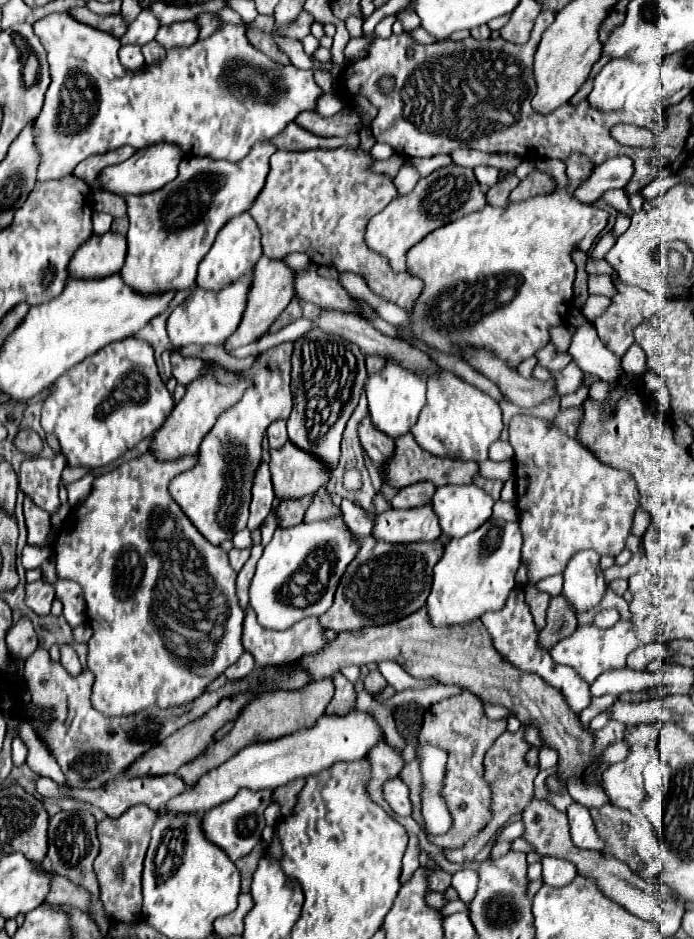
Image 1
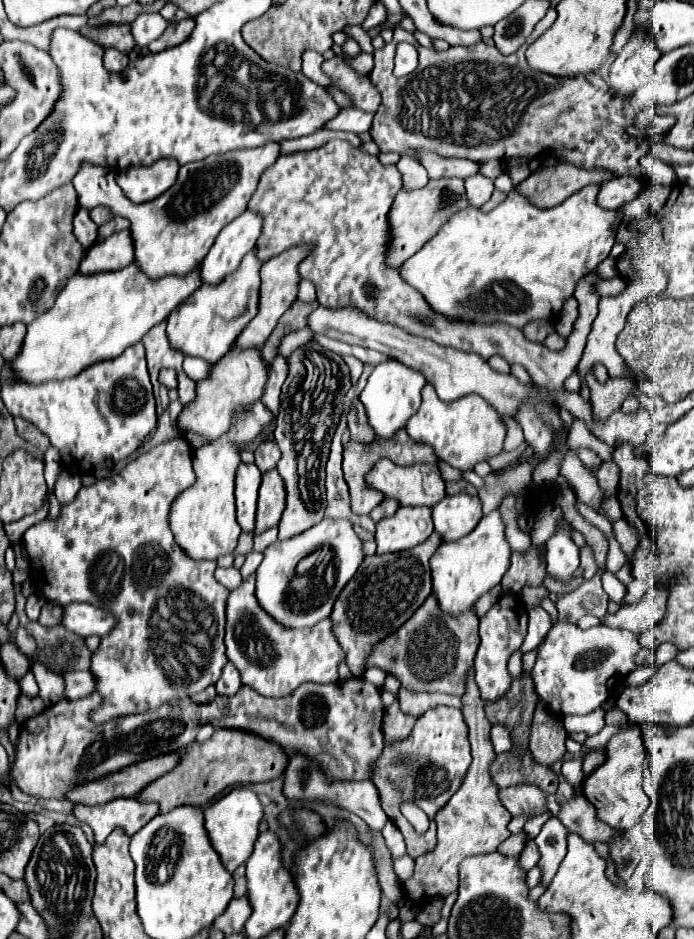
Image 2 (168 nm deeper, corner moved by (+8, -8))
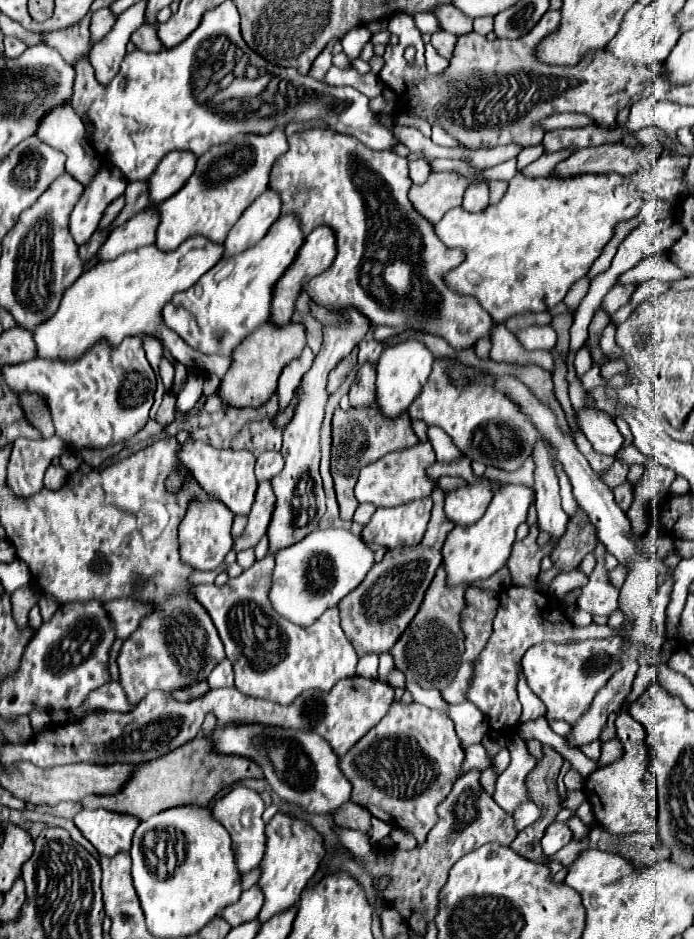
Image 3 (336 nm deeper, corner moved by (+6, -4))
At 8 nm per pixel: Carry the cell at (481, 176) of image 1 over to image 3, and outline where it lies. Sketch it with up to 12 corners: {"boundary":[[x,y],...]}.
{"boundary":[[471,184],[463,208],[481,212],[489,204],[487,184]]}

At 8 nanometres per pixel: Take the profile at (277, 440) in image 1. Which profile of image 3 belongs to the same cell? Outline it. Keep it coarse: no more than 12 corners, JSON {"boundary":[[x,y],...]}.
{"boundary":[[263,452],[255,464],[257,482],[283,470],[281,452]]}

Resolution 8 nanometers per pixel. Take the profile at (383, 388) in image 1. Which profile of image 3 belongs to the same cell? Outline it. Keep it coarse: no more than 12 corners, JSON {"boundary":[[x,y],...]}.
{"boundary":[[419,340],[387,346],[377,404],[389,418],[411,406],[431,374]]}

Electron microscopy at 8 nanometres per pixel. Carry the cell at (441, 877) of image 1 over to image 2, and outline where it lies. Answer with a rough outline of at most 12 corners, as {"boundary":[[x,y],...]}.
{"boundary":[[401,856],[393,862],[401,882],[413,876],[415,860]]}

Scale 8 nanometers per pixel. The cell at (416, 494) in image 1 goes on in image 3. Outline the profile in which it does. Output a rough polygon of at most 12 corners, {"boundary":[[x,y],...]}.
{"boundary":[[359,504],[353,522],[367,524],[375,506]]}

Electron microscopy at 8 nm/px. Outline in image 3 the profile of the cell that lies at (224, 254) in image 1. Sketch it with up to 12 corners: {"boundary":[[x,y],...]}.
{"boundary":[[267,188],[225,238],[225,258],[255,246],[279,216]]}

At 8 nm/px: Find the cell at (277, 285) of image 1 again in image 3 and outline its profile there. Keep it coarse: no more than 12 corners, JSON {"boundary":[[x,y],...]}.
{"boundary":[[317,226],[277,284],[275,324],[295,312],[301,288],[337,256],[335,232]]}

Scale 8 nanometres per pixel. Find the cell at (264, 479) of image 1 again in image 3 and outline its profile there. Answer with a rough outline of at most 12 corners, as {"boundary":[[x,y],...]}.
{"boundary":[[187,440],[177,458],[209,498],[249,514],[257,490],[249,450]]}

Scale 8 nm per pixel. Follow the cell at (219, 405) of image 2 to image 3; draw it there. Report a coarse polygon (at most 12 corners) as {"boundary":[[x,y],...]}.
{"boundary":[[261,324],[233,352],[217,390],[259,408],[307,344],[305,326]]}

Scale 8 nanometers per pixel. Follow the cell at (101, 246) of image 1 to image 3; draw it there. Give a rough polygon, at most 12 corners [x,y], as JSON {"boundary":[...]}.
{"boundary":[[157,204],[111,230],[99,248],[107,262],[155,244]]}

